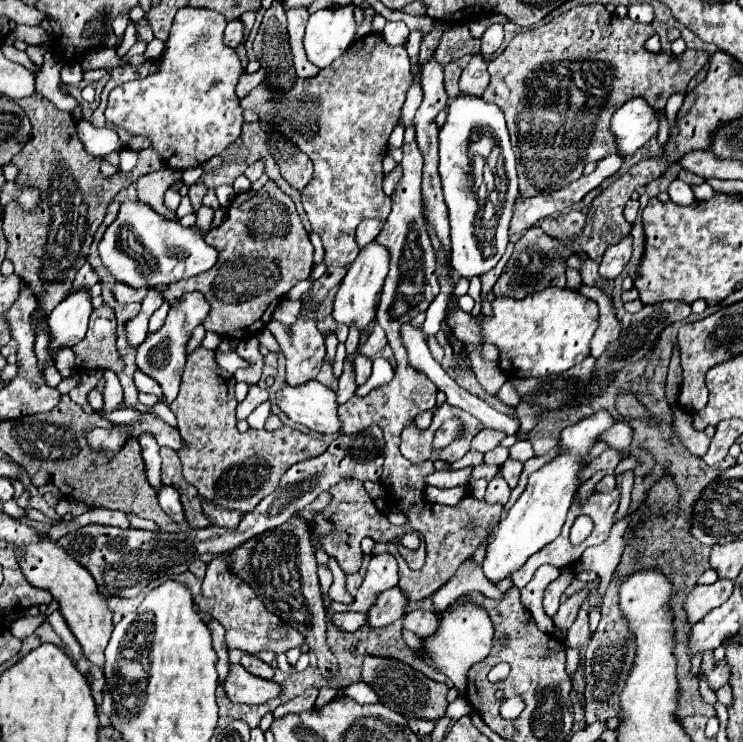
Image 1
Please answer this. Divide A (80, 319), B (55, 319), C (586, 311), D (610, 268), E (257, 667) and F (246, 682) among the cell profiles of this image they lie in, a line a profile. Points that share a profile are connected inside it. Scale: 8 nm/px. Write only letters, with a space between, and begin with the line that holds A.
A B
C
D
E
F

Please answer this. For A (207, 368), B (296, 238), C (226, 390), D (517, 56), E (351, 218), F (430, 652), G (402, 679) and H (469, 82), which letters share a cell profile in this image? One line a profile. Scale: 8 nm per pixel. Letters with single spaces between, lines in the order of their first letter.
A C
B
D
E
F
G
H

